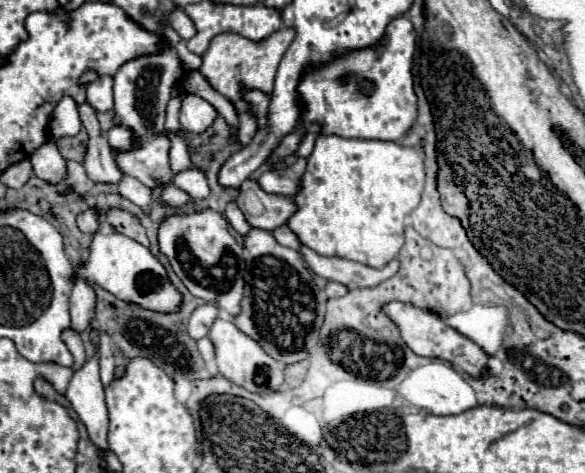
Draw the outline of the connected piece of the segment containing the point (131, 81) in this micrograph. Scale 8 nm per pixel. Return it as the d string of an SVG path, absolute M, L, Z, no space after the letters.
M164 39L166 49L160 55L138 57L128 61L120 67L114 75L114 115L118 125L128 125L132 133L136 133L136 141L144 141L140 149L132 149L132 153L116 153L112 149L114 161L124 175L130 175L144 183L146 187L154 189L166 185L174 179L174 171L170 167L170 137L164 135L164 121L166 121L166 105L170 101L170 91L182 77L182 67L176 51Z

